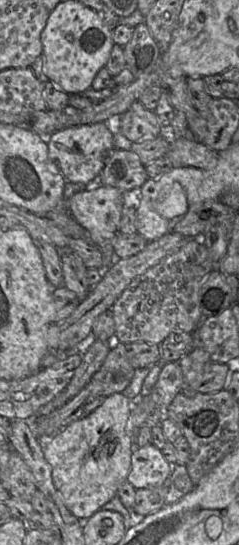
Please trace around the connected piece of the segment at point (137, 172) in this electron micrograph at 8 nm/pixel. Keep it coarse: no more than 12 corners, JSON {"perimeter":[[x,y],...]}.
{"perimeter":[[113,148],[98,183],[129,192],[148,179],[130,149]]}

